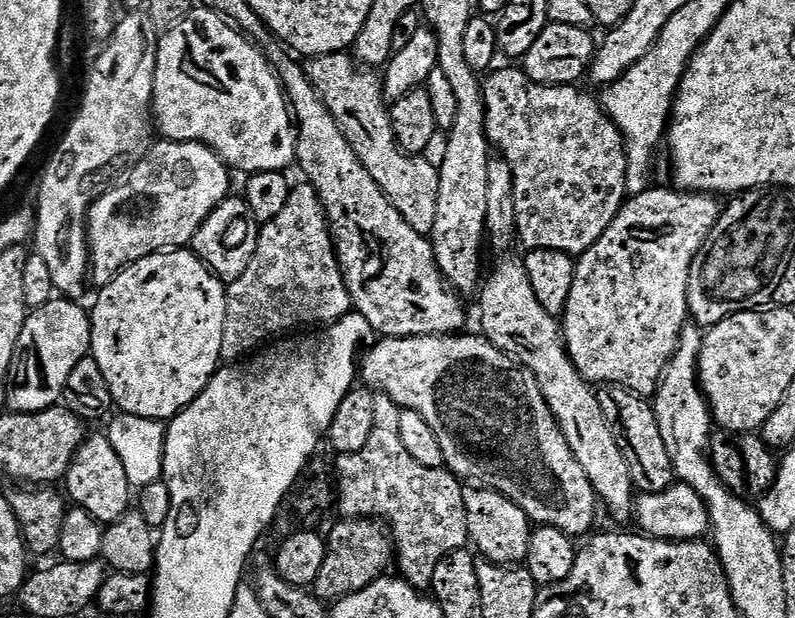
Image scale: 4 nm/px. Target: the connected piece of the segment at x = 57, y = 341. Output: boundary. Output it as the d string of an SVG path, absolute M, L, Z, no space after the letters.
M51 299L40 308L29 311L20 327L20 337L16 343L16 355L10 369L10 379L6 385L8 408L14 412L41 412L53 407L56 400L67 389L70 370L83 358L90 348L90 316L76 304L68 300Z

